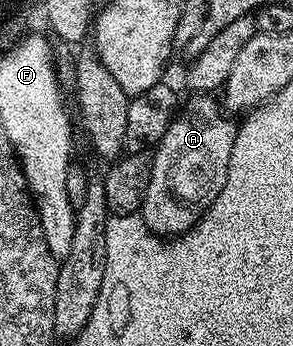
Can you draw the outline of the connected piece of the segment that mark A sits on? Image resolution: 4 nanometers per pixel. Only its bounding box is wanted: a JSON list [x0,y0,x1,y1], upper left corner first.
[142,95,238,235]

